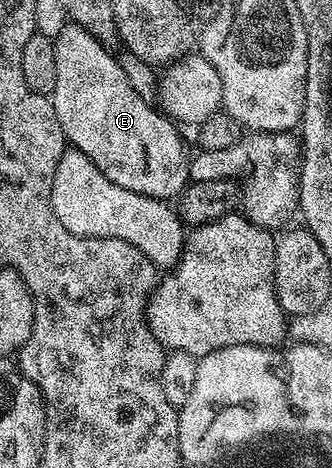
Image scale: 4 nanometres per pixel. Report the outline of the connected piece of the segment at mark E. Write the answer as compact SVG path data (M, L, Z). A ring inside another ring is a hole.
M68 23L53 38L57 61L57 81L50 93L55 114L63 128L64 138L74 148L80 149L113 183L135 191L145 197L175 199L189 181L189 153L183 150L183 141L176 122L151 105L131 86L125 70L108 46L102 45L85 27Z

